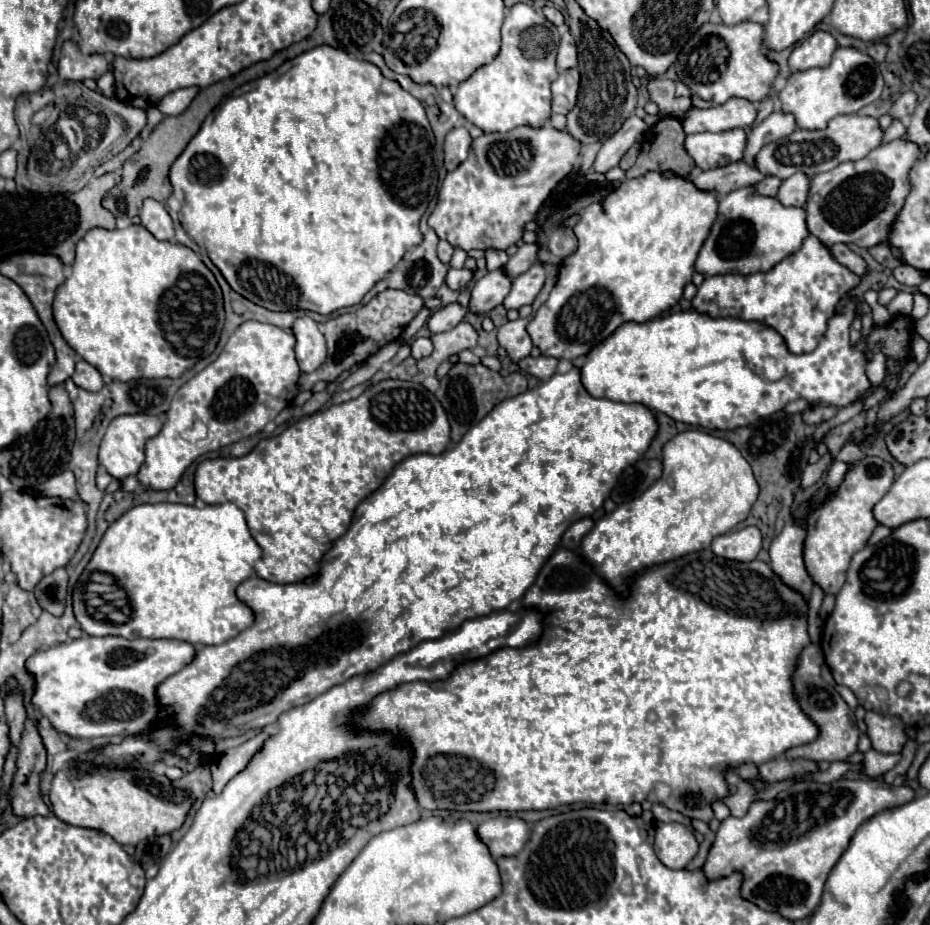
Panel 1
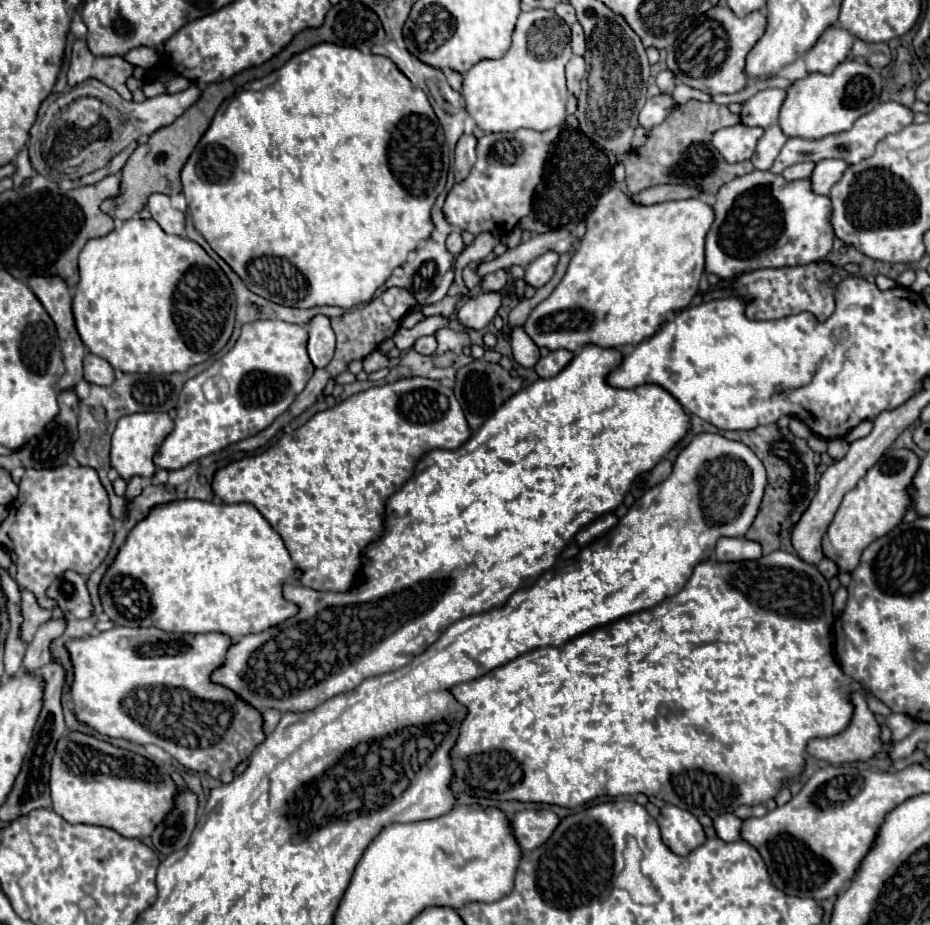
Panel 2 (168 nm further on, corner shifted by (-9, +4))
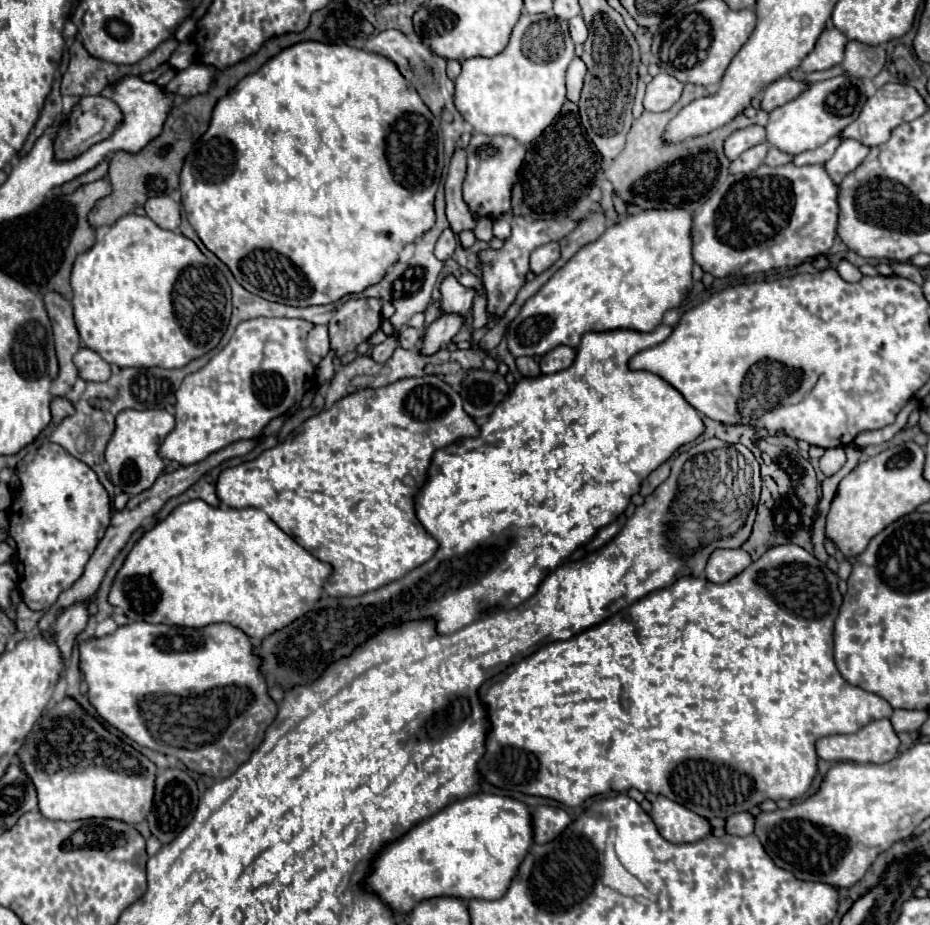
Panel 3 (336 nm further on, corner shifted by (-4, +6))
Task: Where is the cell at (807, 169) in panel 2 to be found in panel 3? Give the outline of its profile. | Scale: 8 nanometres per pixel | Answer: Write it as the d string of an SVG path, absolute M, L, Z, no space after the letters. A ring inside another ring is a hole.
M832 138L828 140L826 144L822 144L820 148L814 148L814 150L808 150L808 152L800 152L794 156L794 164L796 166L804 166L804 164L824 164L826 160L830 160L830 156L834 154L834 150L838 148L840 144L840 138Z

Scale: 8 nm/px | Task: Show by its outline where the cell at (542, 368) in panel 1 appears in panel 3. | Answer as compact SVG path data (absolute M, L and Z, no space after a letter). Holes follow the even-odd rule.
M556 346L554 350L550 350L548 354L544 354L540 358L540 372L542 374L554 374L554 372L566 370L574 362L574 356L576 356L574 348Z

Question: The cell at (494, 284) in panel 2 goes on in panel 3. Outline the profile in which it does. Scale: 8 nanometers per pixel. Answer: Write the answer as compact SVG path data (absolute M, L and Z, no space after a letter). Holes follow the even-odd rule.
M448 276L442 282L440 292L442 292L442 310L444 312L458 312L458 314L466 316L472 310L476 290L460 286L454 276Z

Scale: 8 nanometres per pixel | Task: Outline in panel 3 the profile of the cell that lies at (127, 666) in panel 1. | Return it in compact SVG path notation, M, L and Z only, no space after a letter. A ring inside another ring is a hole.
M132 622L132 624L120 626L116 632L108 634L108 636L90 638L86 642L80 642L78 648L80 648L80 672L88 686L86 696L88 696L88 702L100 714L100 718L106 720L110 726L118 728L130 740L138 742L140 746L152 748L152 750L168 754L168 756L176 756L180 762L184 762L184 766L188 770L194 770L198 774L206 774L216 780L228 778L232 772L236 772L236 768L240 768L240 764L244 764L248 760L248 756L252 756L252 752L260 746L266 728L276 718L278 708L266 694L266 682L258 672L258 660L252 656L252 642L242 630L238 630L230 624L210 624L210 626L196 630L196 628L170 628L164 624L150 624L150 622Z

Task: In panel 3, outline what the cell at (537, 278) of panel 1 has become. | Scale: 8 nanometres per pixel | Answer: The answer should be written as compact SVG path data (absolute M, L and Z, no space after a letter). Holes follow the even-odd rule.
M548 242L536 248L530 256L530 270L534 274L542 274L546 268L550 268L560 258L560 246L558 242Z

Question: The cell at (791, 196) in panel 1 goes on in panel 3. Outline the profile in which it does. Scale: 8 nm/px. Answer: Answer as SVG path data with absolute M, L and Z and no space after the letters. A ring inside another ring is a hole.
M842 140L840 148L836 148L834 156L824 164L824 168L826 168L828 176L832 178L832 182L840 184L842 178L848 172L852 172L866 158L868 152L870 152L870 148L858 144L856 140Z

